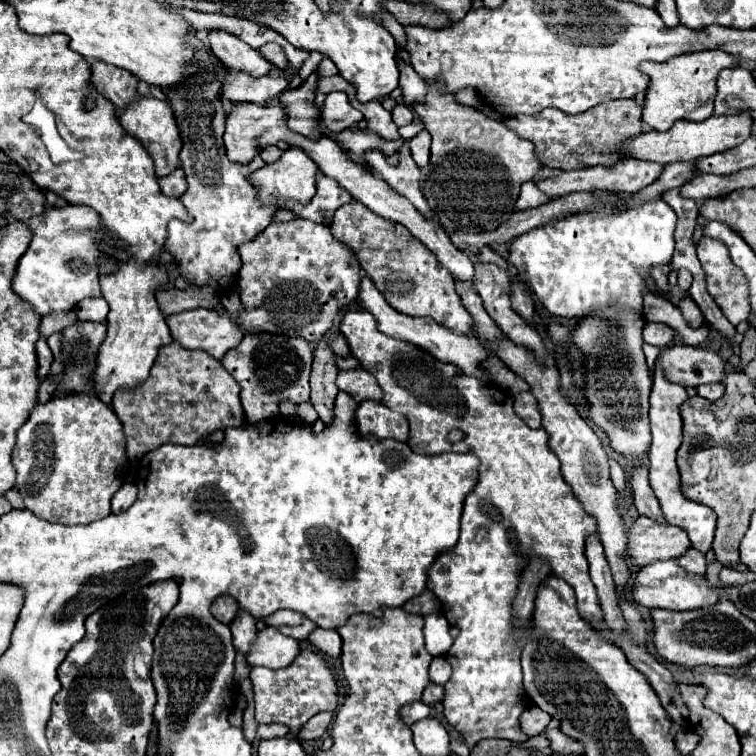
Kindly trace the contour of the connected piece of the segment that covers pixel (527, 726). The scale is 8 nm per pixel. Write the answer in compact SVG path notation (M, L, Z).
M529 705L529 707L521 713L521 717L519 717L521 731L523 731L527 737L541 735L549 721L551 721L551 717L549 717L545 711L539 711L535 705Z

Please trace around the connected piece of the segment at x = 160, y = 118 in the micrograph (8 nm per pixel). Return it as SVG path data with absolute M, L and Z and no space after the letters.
M141 97L137 103L129 105L121 117L119 117L123 129L133 135L135 139L139 139L143 143L143 147L151 153L153 161L155 161L155 171L157 177L165 177L169 173L173 173L173 169L179 167L179 153L181 153L181 135L179 135L179 127L175 123L173 111L165 101L153 99L153 97Z

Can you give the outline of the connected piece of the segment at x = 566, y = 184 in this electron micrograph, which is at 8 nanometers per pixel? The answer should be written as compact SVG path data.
M625 159L625 161L619 161L617 165L611 165L611 167L603 167L603 165L595 165L595 167L589 167L589 169L577 169L577 171L563 171L561 175L557 177L551 177L551 179L545 179L545 181L539 181L537 187L549 195L551 199L555 197L563 197L563 195L569 195L573 191L591 191L591 189L611 189L611 191L625 191L625 193L637 193L641 189L645 189L647 185L651 185L653 181L657 181L657 177L661 175L663 167L659 163L653 163L653 161L635 161L635 159Z

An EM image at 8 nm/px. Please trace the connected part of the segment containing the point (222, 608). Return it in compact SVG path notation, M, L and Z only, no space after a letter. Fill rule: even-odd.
M219 595L219 597L215 597L213 603L211 603L211 613L213 613L213 617L215 617L217 621L225 623L225 625L229 625L229 623L235 619L237 609L239 609L237 601L235 601L233 597L227 597L227 595Z

